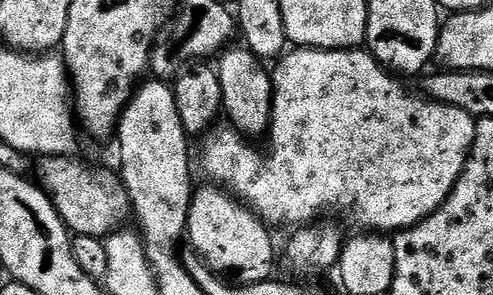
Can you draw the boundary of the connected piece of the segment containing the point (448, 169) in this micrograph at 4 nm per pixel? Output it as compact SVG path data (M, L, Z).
M293 48L285 52L275 62L276 69L271 70L272 75L272 124L267 134L268 157L256 153L255 144L242 139L241 134L231 127L216 127L203 138L204 150L200 153L200 165L209 177L209 182L215 183L219 188L229 192L237 201L248 206L265 225L292 225L291 227L304 227L320 219L323 213L345 213L356 225L361 225L361 230L371 231L376 235L392 235L402 229L409 229L424 220L440 204L452 194L456 180L462 175L464 165L468 162L468 154L472 151L472 144L476 138L477 118L471 113L462 111L458 107L443 105L437 101L430 101L423 95L408 93L403 85L403 80L397 79L384 66L377 63L375 57L363 48L358 49L305 49Z

